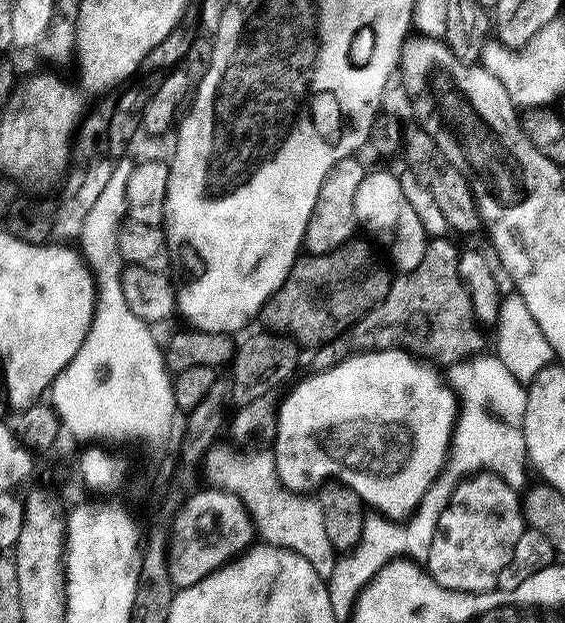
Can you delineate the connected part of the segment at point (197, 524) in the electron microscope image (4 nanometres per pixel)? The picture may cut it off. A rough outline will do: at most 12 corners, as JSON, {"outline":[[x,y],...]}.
{"outline":[[228,491],[189,494],[170,519],[168,576],[202,581],[254,541]]}

